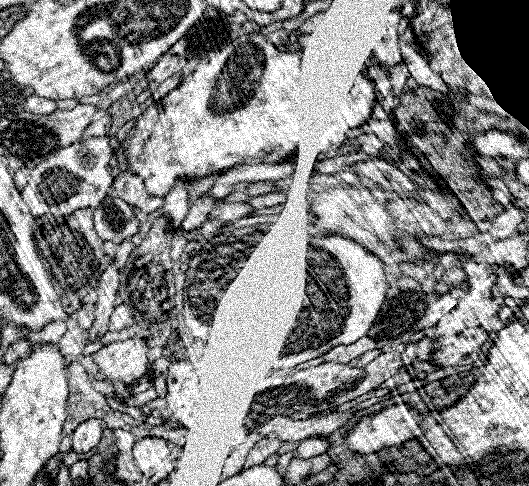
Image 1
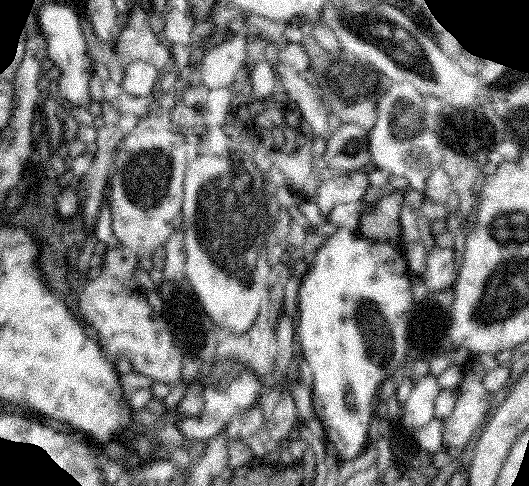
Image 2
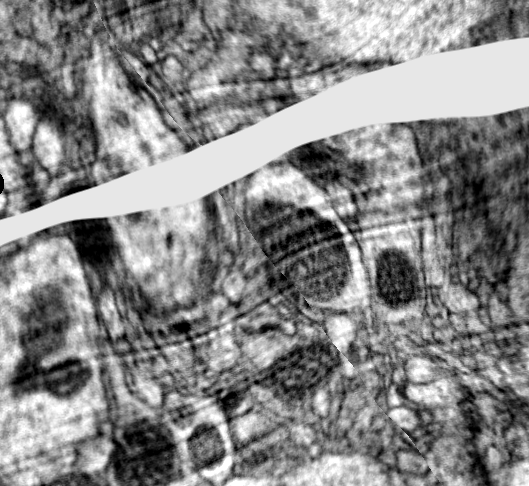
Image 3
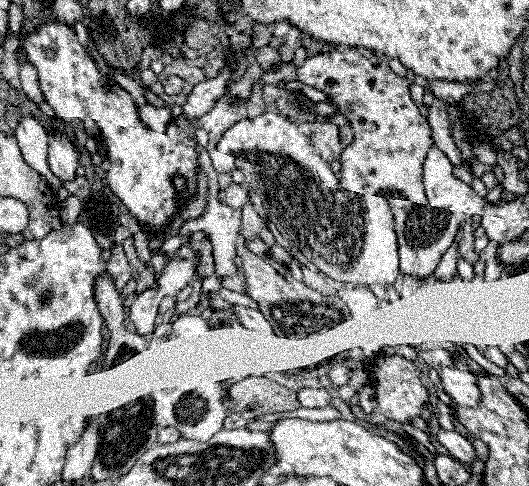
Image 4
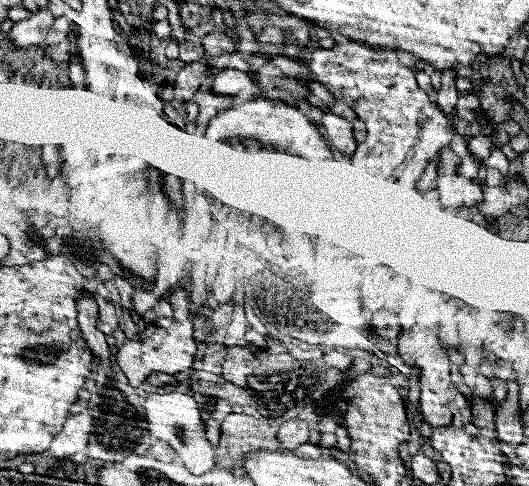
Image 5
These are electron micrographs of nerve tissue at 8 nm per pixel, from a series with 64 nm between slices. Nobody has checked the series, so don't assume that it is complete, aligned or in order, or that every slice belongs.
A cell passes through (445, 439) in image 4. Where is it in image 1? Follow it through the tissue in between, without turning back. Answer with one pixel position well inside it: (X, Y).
(85, 437)

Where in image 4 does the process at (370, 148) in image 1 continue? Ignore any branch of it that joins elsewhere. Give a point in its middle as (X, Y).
(135, 89)

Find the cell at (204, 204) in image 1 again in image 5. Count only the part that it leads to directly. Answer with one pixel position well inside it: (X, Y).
(224, 287)

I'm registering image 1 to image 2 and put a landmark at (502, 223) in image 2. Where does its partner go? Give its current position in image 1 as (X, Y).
(104, 61)

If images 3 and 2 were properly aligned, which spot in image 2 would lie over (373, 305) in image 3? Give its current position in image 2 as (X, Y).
(181, 153)

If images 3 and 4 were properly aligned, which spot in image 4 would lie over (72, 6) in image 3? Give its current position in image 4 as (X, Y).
(33, 6)

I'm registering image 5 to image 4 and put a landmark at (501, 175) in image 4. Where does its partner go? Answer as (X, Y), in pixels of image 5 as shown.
(507, 173)

